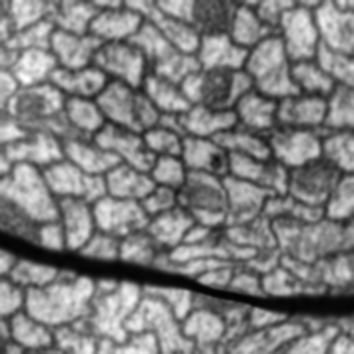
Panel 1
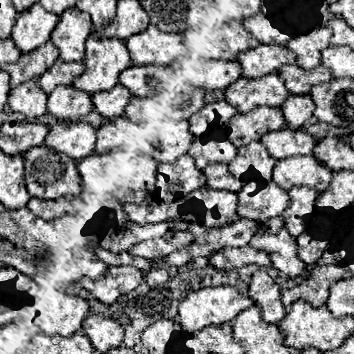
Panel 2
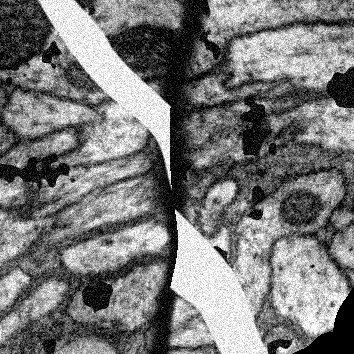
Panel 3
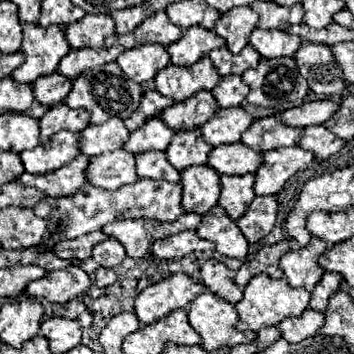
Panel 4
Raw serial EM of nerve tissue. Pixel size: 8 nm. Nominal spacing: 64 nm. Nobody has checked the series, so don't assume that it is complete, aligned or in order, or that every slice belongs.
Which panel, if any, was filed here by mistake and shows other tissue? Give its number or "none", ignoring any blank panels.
3

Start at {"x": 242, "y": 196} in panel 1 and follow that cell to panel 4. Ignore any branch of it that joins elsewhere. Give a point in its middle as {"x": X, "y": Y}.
{"x": 70, "y": 178}

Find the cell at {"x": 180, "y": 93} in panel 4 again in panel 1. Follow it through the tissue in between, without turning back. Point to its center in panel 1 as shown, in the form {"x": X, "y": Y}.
{"x": 118, "y": 103}

